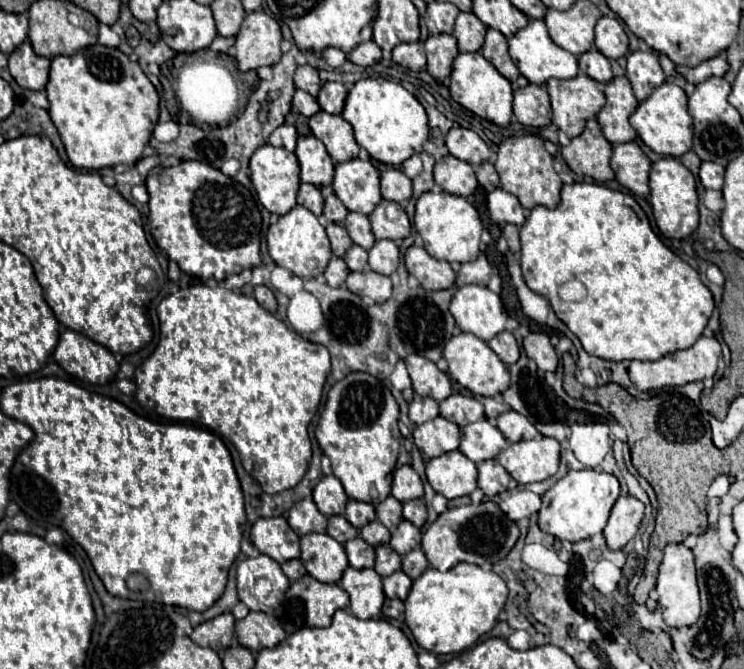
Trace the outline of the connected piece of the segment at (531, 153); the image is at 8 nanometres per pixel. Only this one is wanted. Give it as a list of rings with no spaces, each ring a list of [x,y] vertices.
[[[537,135],[523,137],[507,137],[501,141],[495,161],[497,173],[501,177],[501,189],[517,195],[525,209],[533,209],[543,205],[547,209],[555,209],[559,205],[559,191],[563,187],[559,175],[553,169],[553,157],[547,153],[543,139]]]

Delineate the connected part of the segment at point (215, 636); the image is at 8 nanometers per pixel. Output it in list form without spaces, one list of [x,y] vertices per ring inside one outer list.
[[[223,613],[215,619],[197,625],[191,633],[191,639],[201,647],[209,647],[219,653],[231,645],[233,625],[235,625],[235,617],[231,613]]]

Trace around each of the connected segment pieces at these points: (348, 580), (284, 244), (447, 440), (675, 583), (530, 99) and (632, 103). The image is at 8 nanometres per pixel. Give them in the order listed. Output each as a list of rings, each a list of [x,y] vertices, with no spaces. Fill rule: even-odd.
[[[347,567],[339,585],[349,593],[351,597],[351,613],[357,619],[373,619],[381,613],[385,593],[381,575],[377,575],[375,569],[353,569]]]
[[[295,205],[287,215],[281,215],[279,221],[275,225],[269,227],[267,233],[267,245],[269,245],[269,255],[271,259],[293,271],[297,277],[301,279],[309,279],[309,277],[317,277],[325,271],[329,259],[331,259],[331,245],[327,239],[327,233],[323,229],[323,225],[317,221],[317,217],[305,209],[303,205]]]
[[[435,417],[423,425],[417,425],[413,437],[415,437],[415,445],[427,457],[439,457],[459,447],[461,429],[443,417]]]
[[[669,543],[665,547],[665,557],[659,567],[657,593],[659,593],[659,605],[663,609],[663,619],[669,627],[687,627],[699,619],[701,603],[699,603],[695,557],[693,557],[691,549],[687,549],[681,543]]]
[[[529,83],[527,87],[515,89],[513,113],[519,123],[529,127],[547,127],[551,123],[551,105],[545,87]]]
[[[625,75],[615,77],[605,85],[603,91],[605,91],[607,103],[599,111],[597,121],[601,123],[607,141],[613,145],[633,141],[637,137],[637,133],[629,125],[629,117],[637,109],[637,99],[633,95],[629,79]]]

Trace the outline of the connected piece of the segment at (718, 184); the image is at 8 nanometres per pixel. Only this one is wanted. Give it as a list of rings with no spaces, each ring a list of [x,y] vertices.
[[[703,161],[701,163],[699,179],[701,179],[705,189],[721,189],[723,187],[723,175],[725,175],[723,165],[713,163],[713,161]]]

